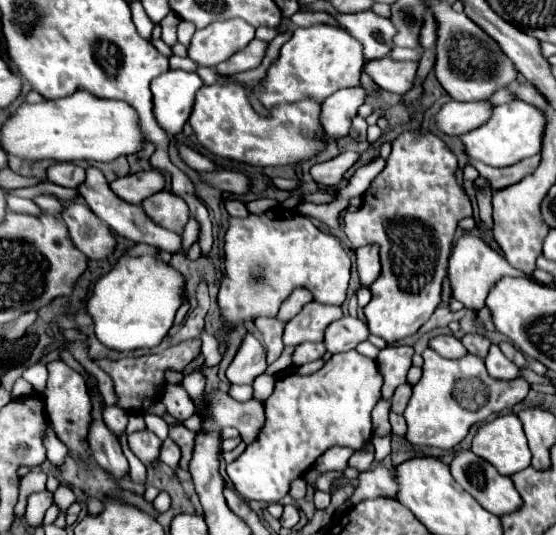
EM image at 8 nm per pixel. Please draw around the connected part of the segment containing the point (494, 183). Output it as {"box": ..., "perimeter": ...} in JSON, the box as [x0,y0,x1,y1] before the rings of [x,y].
{"box":[470,154,540,190],"perimeter":[[[538,154],[530,156],[530,158],[522,160],[522,162],[518,162],[516,166],[506,166],[506,168],[492,168],[492,166],[480,164],[476,160],[470,160],[470,164],[476,166],[480,176],[484,176],[490,182],[492,190],[502,190],[502,188],[508,188],[512,184],[518,184],[524,176],[532,174],[540,164],[540,156]]]}

